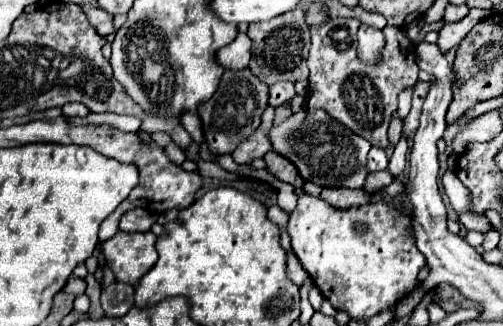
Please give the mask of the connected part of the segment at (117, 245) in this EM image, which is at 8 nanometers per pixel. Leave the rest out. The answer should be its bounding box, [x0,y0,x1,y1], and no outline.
[102,232,158,286]

